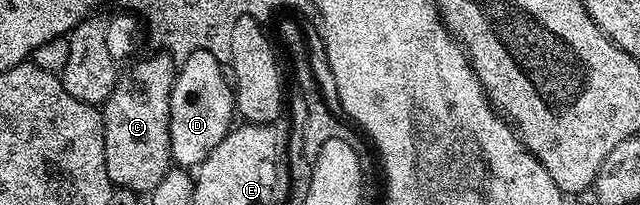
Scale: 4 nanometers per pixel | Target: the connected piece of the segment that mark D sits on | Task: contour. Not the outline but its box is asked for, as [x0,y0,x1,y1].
[169,51,235,169]

